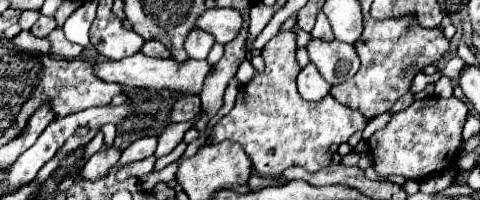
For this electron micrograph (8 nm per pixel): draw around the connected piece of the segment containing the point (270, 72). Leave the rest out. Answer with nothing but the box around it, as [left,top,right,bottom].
[210,30,366,176]

